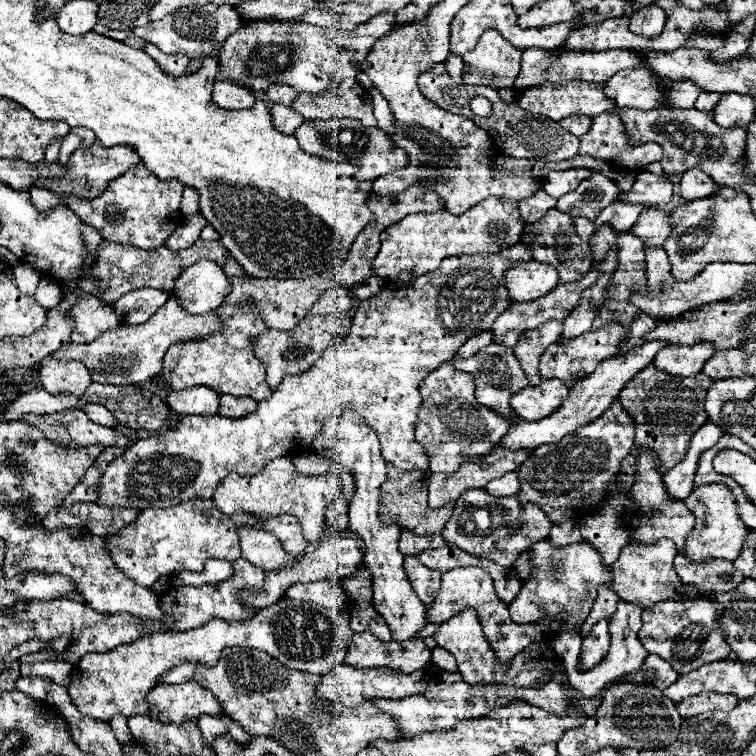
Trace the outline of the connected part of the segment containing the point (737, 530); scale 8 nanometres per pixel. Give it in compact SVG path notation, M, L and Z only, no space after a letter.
M703 484L695 486L693 492L685 498L685 506L695 514L695 528L685 540L685 552L691 562L705 562L711 558L727 558L735 560L743 550L743 540L747 538L747 528L743 520L739 520L735 496L727 484Z

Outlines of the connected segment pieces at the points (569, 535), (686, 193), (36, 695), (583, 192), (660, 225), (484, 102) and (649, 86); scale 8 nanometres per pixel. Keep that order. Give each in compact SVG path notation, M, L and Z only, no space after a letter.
M569 520L563 524L555 524L549 532L549 538L551 542L557 542L557 546L565 546L565 544L581 540L581 534L579 534L579 528L573 526L573 520Z
M691 168L681 178L681 196L685 200L699 200L713 194L713 180L699 168Z
M19 678L17 688L33 700L45 700L45 694L49 690L49 678Z
M601 172L597 178L591 176L583 180L579 188L571 190L567 196L561 196L557 208L571 216L587 216L589 220L595 220L595 216L615 200L619 200L619 186Z
M645 208L635 226L631 228L631 234L639 236L643 242L651 246L663 246L669 232L671 232L671 222L669 218L659 218L657 208Z
M475 96L471 100L471 110L477 114L477 116L489 116L491 114L491 102L487 98L481 98L481 96Z
M621 70L605 82L603 90L619 108L651 110L665 100L659 86L645 70Z

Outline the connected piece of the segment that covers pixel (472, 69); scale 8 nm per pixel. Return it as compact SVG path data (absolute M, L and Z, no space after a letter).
M485 30L475 50L463 56L463 82L483 84L493 90L513 90L521 68L521 52L499 32Z

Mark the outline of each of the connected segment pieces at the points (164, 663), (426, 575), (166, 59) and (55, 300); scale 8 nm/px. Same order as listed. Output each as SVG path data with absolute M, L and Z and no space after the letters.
M281 598L273 606L259 610L253 620L247 622L225 622L211 620L201 628L187 632L153 632L131 644L119 646L111 652L85 654L79 664L73 666L69 696L81 714L93 716L95 720L109 722L115 714L127 718L147 712L145 694L159 682L159 676L183 660L213 666L227 646L245 646L271 654L283 666L327 674L333 666L341 664L351 644L349 638L349 616L335 612L311 602Z
M407 556L405 558L405 572L407 578L411 580L419 600L429 608L439 594L439 584L441 584L441 572L435 572L427 566L423 566L417 558Z
M147 44L145 52L169 74L169 76L181 76L187 72L189 68L189 58L187 56L179 56L179 54L165 54L161 52L155 44Z
M41 278L39 288L35 292L35 300L43 306L43 308L55 308L61 302L63 294L61 288L55 284L55 280L51 278Z

